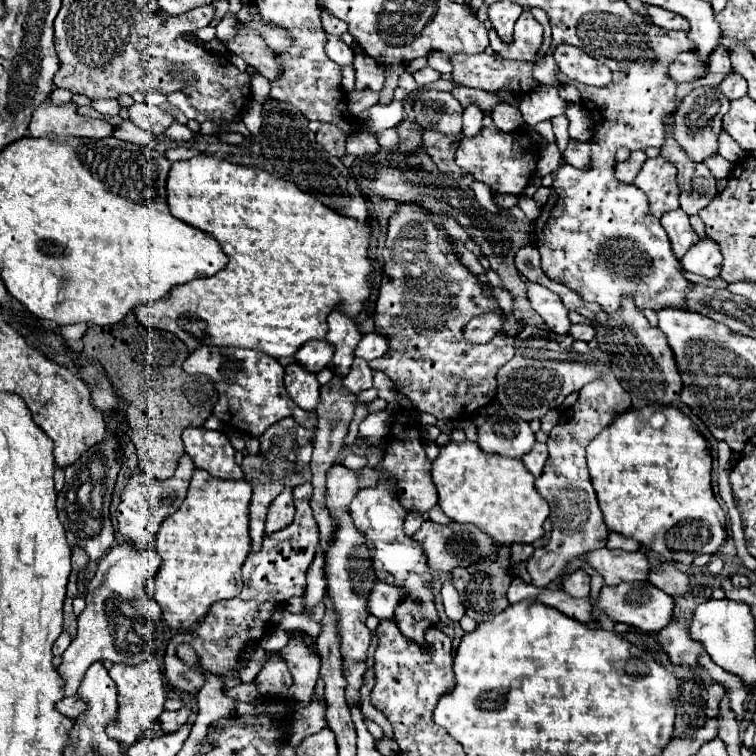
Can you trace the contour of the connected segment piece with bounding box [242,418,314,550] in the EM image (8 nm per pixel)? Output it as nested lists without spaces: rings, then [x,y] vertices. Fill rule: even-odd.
[[[282,418],[276,424],[272,424],[262,436],[260,436],[260,452],[248,454],[242,460],[244,478],[252,484],[254,494],[250,502],[250,536],[252,536],[252,550],[258,550],[262,546],[264,538],[264,522],[268,508],[272,500],[284,490],[284,488],[296,488],[300,484],[306,484],[310,480],[310,456],[312,456],[312,440],[314,432],[302,428],[294,418]]]

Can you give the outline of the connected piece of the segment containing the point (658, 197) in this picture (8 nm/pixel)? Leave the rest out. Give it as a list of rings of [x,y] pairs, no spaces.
[[[662,156],[648,158],[632,184],[648,196],[648,204],[652,208],[654,218],[660,218],[662,214],[680,208],[676,168]]]

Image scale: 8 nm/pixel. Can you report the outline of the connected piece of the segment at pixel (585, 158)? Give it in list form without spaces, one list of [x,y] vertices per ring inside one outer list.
[[[570,142],[566,152],[566,162],[574,168],[590,168],[590,144],[588,142]]]

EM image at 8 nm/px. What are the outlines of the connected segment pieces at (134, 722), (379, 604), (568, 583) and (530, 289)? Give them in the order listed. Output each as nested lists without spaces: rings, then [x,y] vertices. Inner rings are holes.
[[[148,658],[136,666],[126,666],[126,664],[114,664],[108,670],[110,678],[118,686],[118,718],[108,726],[110,738],[118,740],[120,744],[134,744],[136,738],[140,738],[164,712],[164,702],[166,702],[166,686],[164,686],[164,676],[162,670],[156,662],[156,658]]]
[[[376,582],[368,596],[368,612],[380,620],[390,620],[394,618],[394,608],[398,606],[398,600],[402,600],[402,596],[402,588]]]
[[[576,570],[562,582],[562,590],[574,598],[588,598],[590,596],[590,576],[584,570]]]
[[[526,284],[526,296],[530,300],[530,306],[540,314],[540,318],[552,332],[568,334],[570,330],[568,310],[564,308],[558,294],[546,290],[540,284]]]

